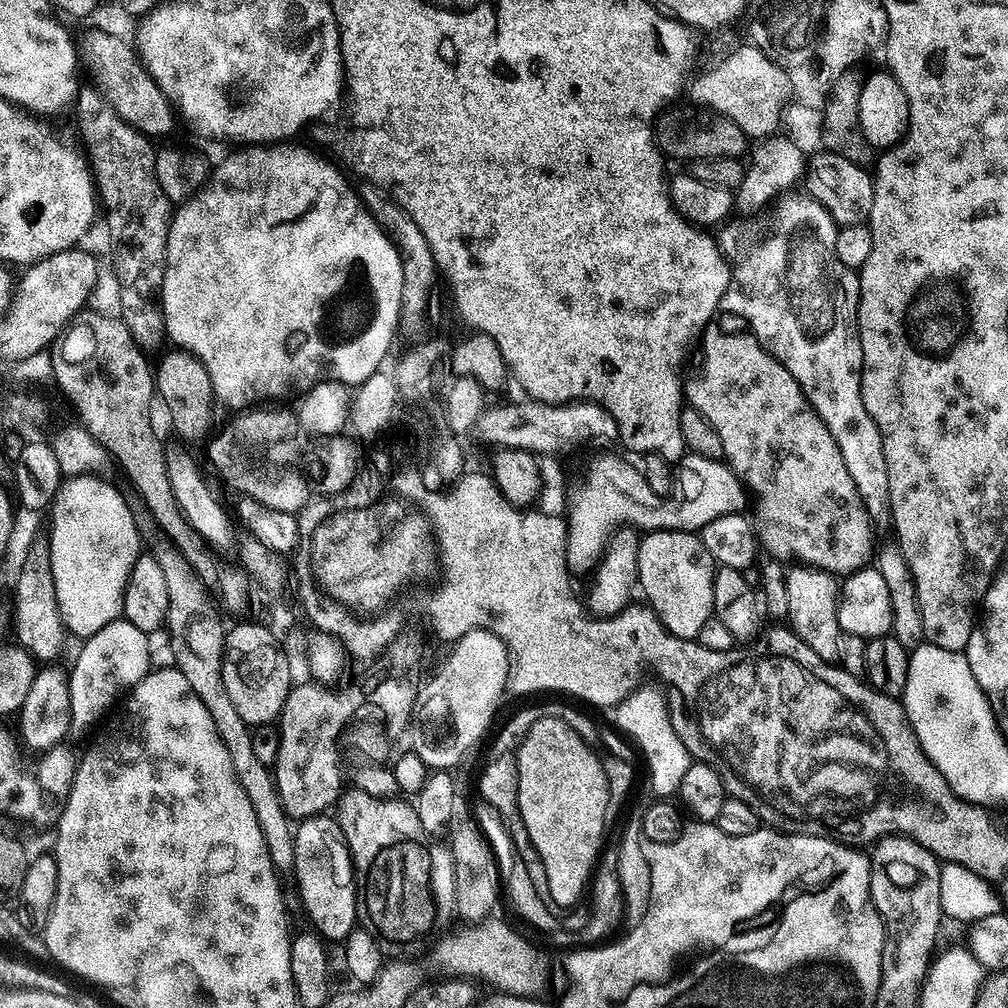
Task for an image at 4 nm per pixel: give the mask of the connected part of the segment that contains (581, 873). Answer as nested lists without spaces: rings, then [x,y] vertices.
[[[549,714],[541,715],[534,722],[514,753],[518,766],[518,810],[522,814],[526,834],[530,834],[530,842],[534,842],[538,858],[542,858],[542,866],[546,866],[550,898],[557,909],[572,908],[580,899],[585,899],[601,849],[606,843],[604,823],[608,783],[602,770],[602,759],[596,753],[597,749],[584,742],[564,720]]]

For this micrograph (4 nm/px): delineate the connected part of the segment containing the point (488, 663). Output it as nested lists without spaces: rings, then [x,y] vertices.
[[[471,628],[462,634],[460,640],[451,645],[452,653],[444,660],[444,665],[425,682],[420,693],[412,700],[410,728],[412,724],[411,751],[426,762],[429,770],[452,770],[455,764],[483,738],[492,724],[492,715],[504,696],[504,687],[510,683],[510,653],[504,644],[490,630]]]

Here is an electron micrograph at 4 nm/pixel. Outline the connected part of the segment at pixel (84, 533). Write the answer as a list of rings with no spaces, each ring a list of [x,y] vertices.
[[[89,474],[87,476],[70,476],[61,483],[60,490],[56,494],[56,499],[50,505],[50,513],[52,512],[52,533],[46,536],[50,546],[50,566],[54,574],[54,590],[58,594],[58,606],[60,613],[64,619],[65,629],[69,633],[72,632],[79,638],[87,638],[95,634],[96,631],[102,629],[107,623],[121,619],[124,610],[124,591],[126,590],[126,582],[130,578],[130,570],[134,570],[134,562],[142,554],[140,548],[140,532],[136,529],[136,516],[132,513],[132,508],[128,505],[128,500],[111,484],[105,477],[100,474]]]

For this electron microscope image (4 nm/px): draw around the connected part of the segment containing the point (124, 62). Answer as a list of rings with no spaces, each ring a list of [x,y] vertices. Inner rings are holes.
[[[92,28],[81,40],[79,37],[78,56],[82,61],[83,67],[85,64],[92,71],[92,76],[96,79],[97,86],[101,88],[97,89],[102,93],[105,101],[130,126],[134,126],[139,132],[143,132],[149,138],[164,136],[175,126],[177,113],[174,111],[172,101],[160,89],[158,82],[148,73],[147,68],[144,67],[144,61],[140,59],[135,47],[129,41],[127,44],[126,41],[119,40],[118,37],[111,36],[110,33],[103,32],[100,28]]]

